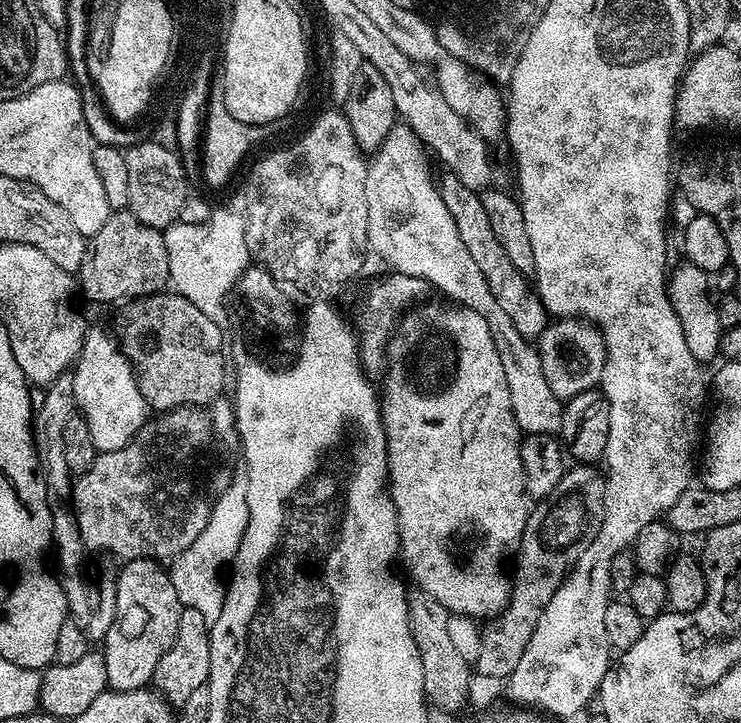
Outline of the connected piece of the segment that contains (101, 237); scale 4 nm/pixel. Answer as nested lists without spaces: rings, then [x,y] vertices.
[[[116,210],[109,215],[106,226],[98,230],[87,241],[82,258],[82,266],[78,273],[78,288],[88,300],[96,304],[116,304],[119,300],[131,302],[141,296],[155,296],[169,287],[170,258],[166,254],[166,242],[161,229],[151,228],[138,222],[136,215],[127,210]]]

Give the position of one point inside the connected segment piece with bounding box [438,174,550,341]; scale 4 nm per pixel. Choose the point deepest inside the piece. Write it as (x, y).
(512, 287)

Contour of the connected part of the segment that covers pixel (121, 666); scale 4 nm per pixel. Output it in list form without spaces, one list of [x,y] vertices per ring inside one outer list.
[[[130,560],[123,565],[120,576],[115,577],[118,586],[118,606],[116,607],[116,623],[110,626],[102,641],[102,651],[106,662],[106,678],[108,688],[114,692],[129,692],[152,684],[152,675],[166,650],[174,646],[174,638],[178,634],[178,618],[182,607],[178,598],[178,590],[174,590],[174,582],[163,563],[155,560]]]

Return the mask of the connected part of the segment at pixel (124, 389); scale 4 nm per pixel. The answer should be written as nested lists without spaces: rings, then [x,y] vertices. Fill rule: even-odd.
[[[89,327],[80,356],[74,363],[74,398],[88,427],[88,439],[97,453],[122,450],[150,418],[150,405],[136,380],[132,361],[104,328]]]

